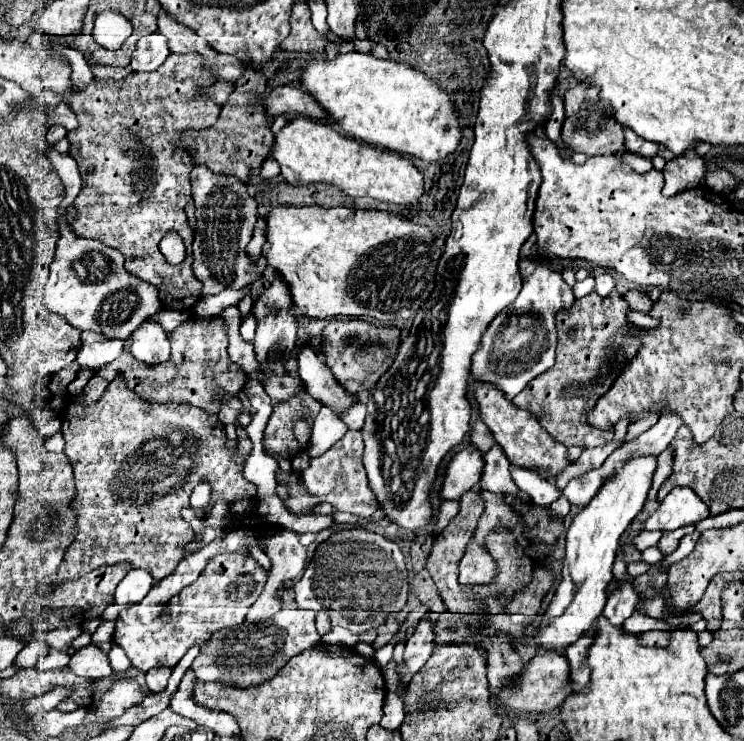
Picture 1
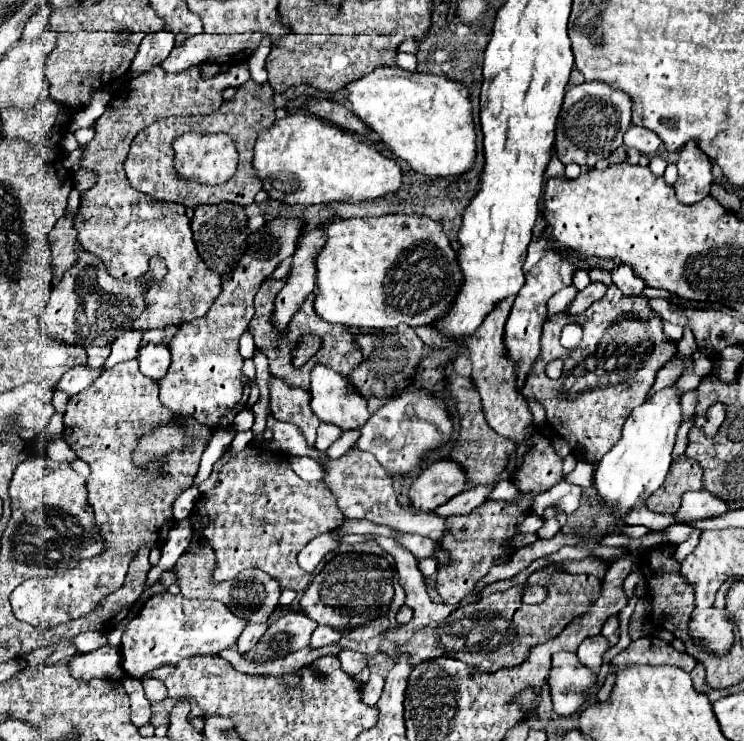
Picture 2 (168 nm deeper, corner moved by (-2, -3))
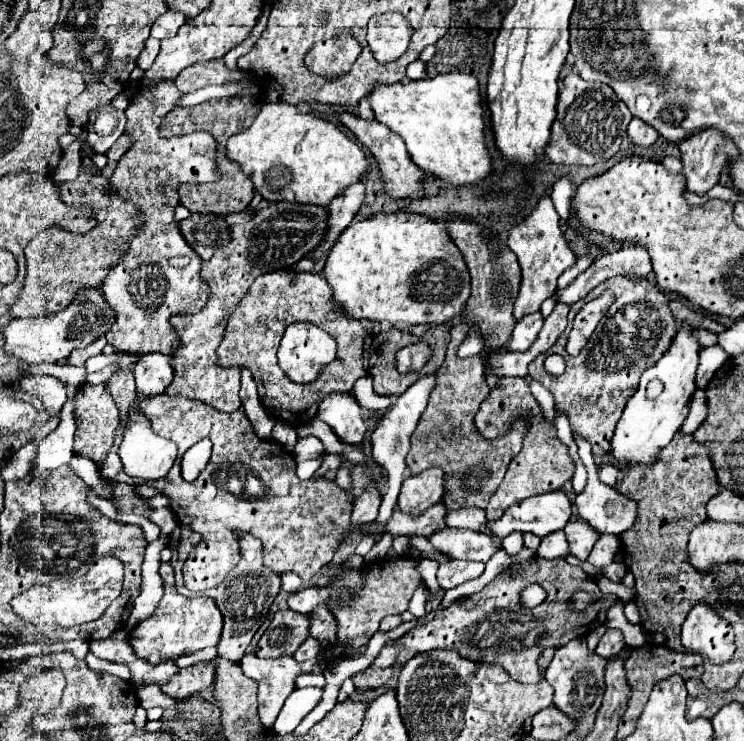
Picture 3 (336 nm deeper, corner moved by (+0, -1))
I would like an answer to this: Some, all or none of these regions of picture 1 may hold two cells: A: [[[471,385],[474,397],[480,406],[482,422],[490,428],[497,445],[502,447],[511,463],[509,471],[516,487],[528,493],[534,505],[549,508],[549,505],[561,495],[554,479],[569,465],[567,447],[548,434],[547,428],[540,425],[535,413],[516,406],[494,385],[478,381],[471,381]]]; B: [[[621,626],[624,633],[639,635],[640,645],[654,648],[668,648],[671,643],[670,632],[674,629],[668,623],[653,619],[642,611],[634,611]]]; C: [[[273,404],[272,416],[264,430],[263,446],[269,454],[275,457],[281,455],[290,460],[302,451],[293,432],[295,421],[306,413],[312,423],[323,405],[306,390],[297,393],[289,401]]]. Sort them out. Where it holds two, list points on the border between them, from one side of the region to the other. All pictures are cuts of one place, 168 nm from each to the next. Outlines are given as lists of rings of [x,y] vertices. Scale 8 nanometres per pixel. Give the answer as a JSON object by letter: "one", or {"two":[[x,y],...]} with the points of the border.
{"A":{"two":[[511,464],[524,466],[544,477],[553,479]]},"B":{"two":[[669,632],[664,629],[653,629],[646,630],[639,636]]},"C":"one"}

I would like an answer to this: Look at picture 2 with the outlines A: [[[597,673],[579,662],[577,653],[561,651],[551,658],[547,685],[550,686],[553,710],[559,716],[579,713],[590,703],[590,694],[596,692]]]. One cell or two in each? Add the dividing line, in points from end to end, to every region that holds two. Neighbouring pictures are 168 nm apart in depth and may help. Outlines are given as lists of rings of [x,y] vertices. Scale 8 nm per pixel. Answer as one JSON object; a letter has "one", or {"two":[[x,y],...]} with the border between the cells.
{"A":"one"}

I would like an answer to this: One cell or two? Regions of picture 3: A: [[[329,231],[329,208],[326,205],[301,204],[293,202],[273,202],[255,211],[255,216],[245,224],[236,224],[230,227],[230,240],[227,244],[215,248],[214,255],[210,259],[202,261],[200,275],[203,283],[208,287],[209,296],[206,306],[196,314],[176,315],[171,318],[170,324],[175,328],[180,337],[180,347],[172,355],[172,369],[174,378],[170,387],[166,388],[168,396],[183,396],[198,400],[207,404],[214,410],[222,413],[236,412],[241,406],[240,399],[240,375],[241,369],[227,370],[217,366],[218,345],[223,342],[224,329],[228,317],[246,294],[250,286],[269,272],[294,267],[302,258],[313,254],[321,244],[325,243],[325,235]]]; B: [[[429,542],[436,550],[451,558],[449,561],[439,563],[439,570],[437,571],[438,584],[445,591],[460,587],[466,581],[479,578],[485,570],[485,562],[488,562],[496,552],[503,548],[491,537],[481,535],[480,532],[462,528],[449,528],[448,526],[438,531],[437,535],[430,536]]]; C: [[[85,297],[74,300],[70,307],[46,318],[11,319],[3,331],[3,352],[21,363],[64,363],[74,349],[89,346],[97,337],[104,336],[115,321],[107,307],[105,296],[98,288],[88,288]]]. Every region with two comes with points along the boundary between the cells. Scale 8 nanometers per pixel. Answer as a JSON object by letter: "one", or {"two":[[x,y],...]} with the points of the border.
{"A":"one","B":{"two":[[451,558],[468,560],[484,563]]},"C":"one"}

